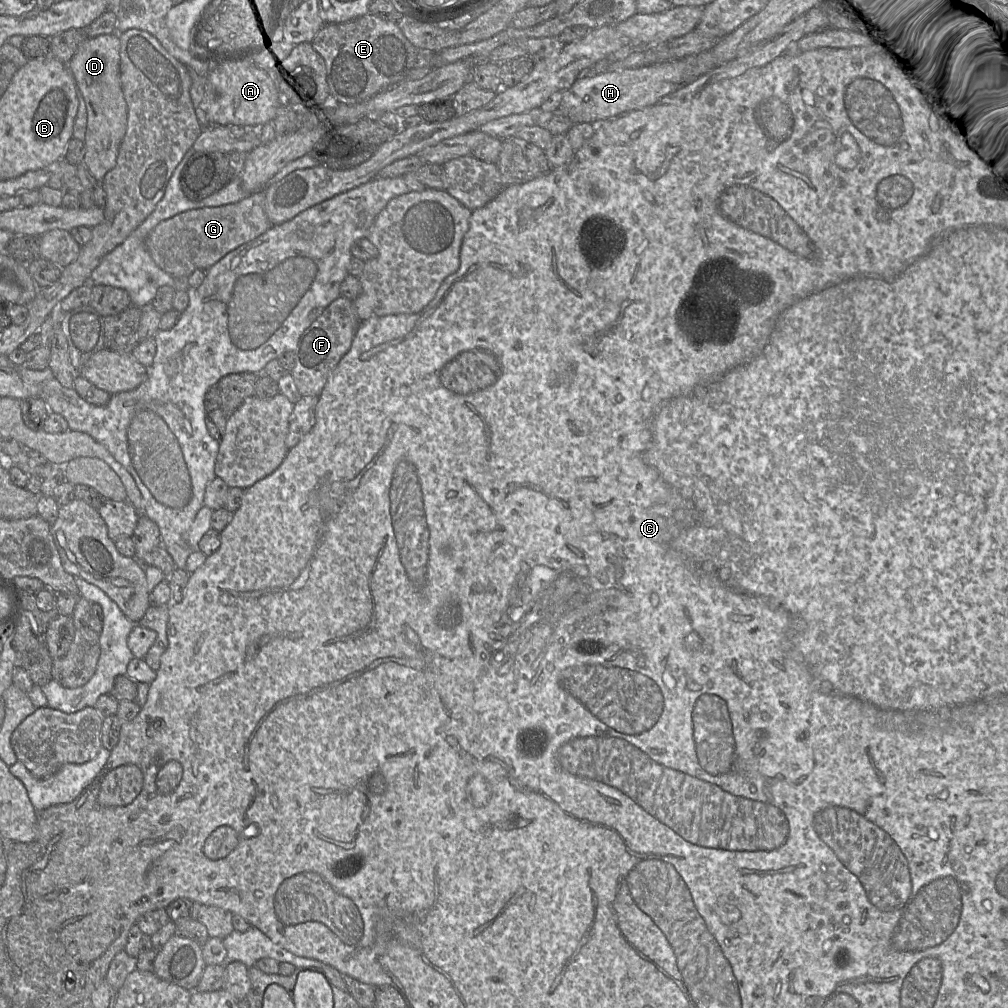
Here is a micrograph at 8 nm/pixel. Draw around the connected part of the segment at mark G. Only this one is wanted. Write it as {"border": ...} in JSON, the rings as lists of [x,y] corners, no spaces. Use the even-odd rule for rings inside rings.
{"border":[[[265,191],[233,204],[188,210],[160,222],[145,244],[154,262],[175,279],[187,279],[197,269],[207,271],[227,253],[252,241],[272,224],[265,213]]]}

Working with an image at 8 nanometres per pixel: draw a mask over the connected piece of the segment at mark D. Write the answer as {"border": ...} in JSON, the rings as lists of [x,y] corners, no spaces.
{"border":[[[118,33],[87,38],[68,63],[87,108],[87,129],[83,164],[102,183],[117,162],[120,144],[127,130],[128,107],[121,87],[120,39]]]}

